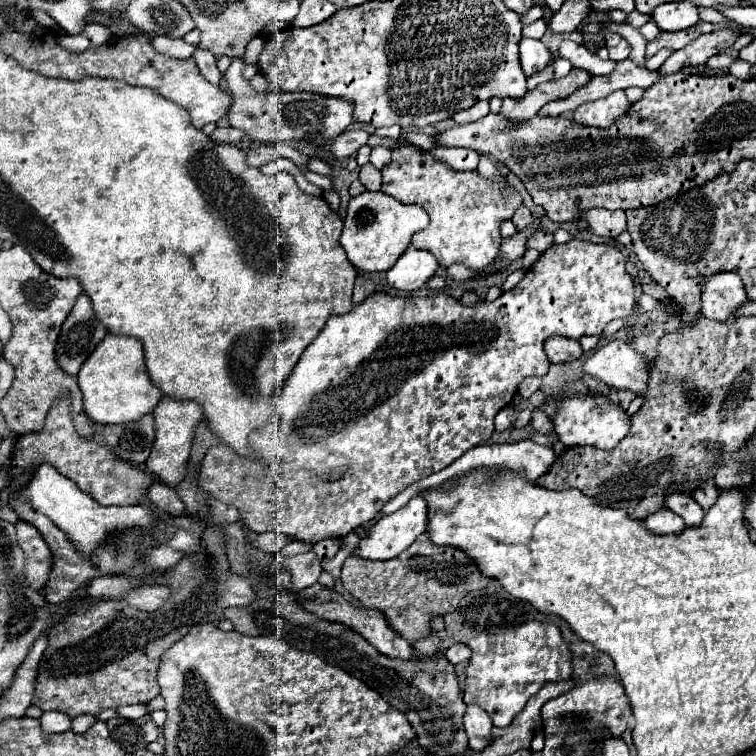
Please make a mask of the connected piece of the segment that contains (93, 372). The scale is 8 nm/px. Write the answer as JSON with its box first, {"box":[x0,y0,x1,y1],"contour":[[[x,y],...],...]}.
{"box":[78,333,162,423],"contour":[[[108,333],[78,373],[78,385],[84,395],[84,411],[94,423],[128,423],[154,411],[162,391],[148,379],[144,367],[142,343],[134,337]]]}

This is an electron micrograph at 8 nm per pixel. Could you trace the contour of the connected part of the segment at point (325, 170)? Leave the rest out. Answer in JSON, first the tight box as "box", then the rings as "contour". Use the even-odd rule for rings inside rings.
{"box":[310,157,334,179],"contour":[[[312,157],[312,159],[310,159],[310,169],[312,169],[314,173],[318,173],[318,175],[324,175],[324,177],[334,179],[334,169],[332,169],[326,161],[320,161],[320,159]]]}

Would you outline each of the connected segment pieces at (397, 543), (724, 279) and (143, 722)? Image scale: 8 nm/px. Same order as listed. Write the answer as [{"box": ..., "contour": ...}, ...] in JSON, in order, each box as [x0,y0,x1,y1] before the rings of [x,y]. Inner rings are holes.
[{"box":[354,495,428,559],"contour":[[[422,495],[412,497],[402,509],[394,511],[392,515],[384,515],[380,517],[368,531],[366,537],[362,537],[358,541],[358,545],[354,547],[354,555],[362,557],[362,559],[394,559],[398,557],[406,547],[410,547],[414,543],[414,539],[426,531],[428,525],[428,507]]]},{"box":[702,273,748,321],"contour":[[[716,273],[706,279],[702,289],[704,317],[714,321],[732,321],[740,317],[738,309],[748,301],[742,279],[736,273]]]},{"box":[108,715,160,753],"contour":[[[150,715],[140,717],[140,719],[114,717],[108,721],[108,729],[110,729],[112,739],[128,753],[146,749],[146,745],[156,741],[156,737],[160,733],[160,729],[154,725]]]}]

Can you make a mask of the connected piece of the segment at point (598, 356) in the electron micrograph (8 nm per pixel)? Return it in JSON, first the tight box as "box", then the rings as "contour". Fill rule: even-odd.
{"box":[584,339,654,395],"contour":[[[612,339],[586,359],[584,369],[616,389],[628,389],[636,395],[644,395],[652,373],[652,363],[654,361],[634,351],[626,341]]]}

